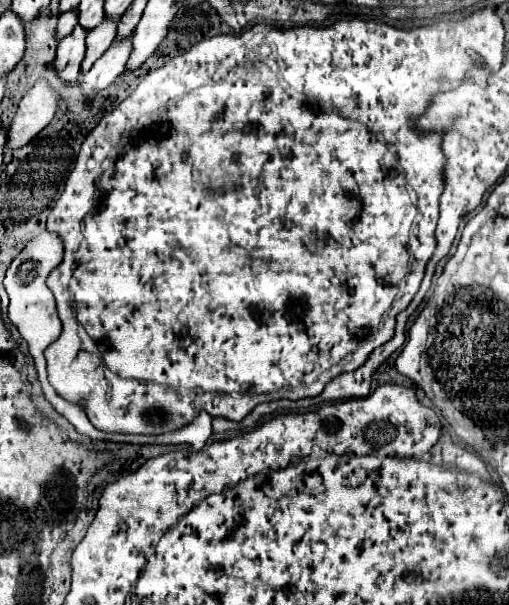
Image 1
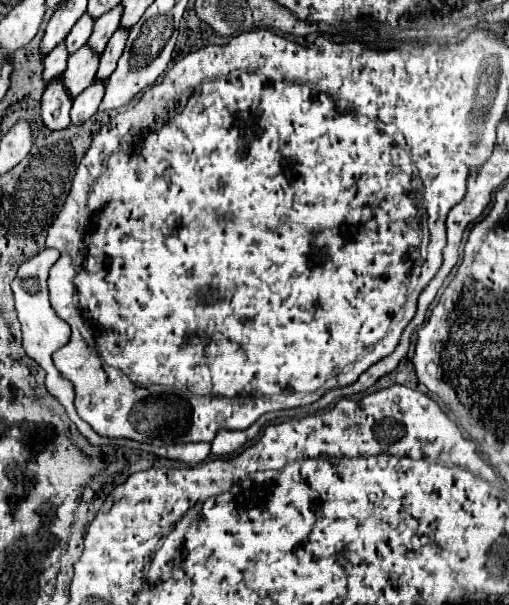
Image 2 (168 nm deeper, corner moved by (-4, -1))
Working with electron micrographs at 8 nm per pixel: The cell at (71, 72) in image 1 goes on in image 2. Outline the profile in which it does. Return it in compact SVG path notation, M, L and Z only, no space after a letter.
M53 80L41 98L41 120L49 130L63 130L69 126L71 100L65 94L65 88L59 80Z

